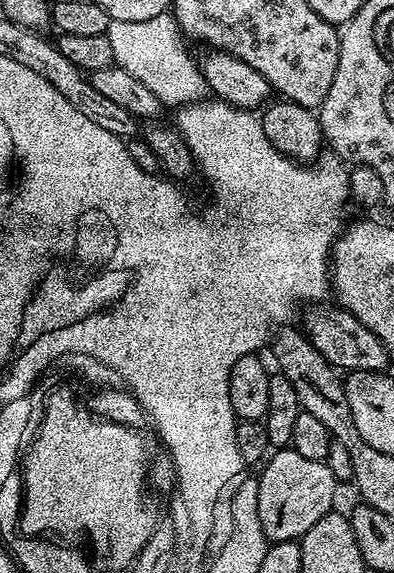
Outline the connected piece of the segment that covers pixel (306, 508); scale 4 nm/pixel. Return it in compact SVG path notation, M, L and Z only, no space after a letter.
M289 446L277 449L265 461L264 467L266 469L262 476L257 477L258 513L262 532L270 542L301 541L302 535L312 530L312 526L316 526L316 522L320 522L320 518L324 518L324 514L335 507L336 481L333 472L325 460L304 458Z

